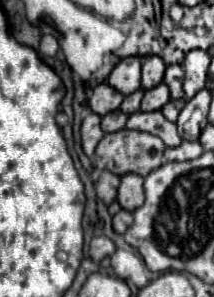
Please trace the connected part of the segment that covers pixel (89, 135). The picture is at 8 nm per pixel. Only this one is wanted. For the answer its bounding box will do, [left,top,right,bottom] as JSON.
[81,113,103,157]

